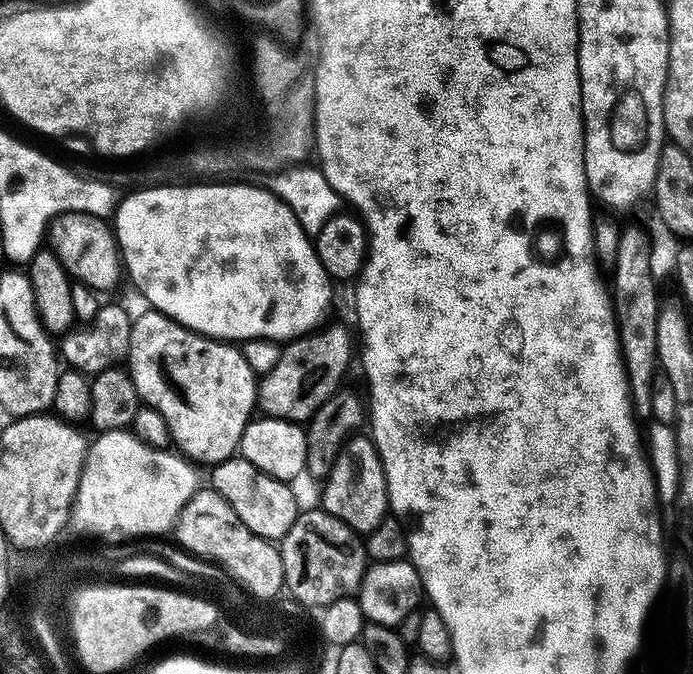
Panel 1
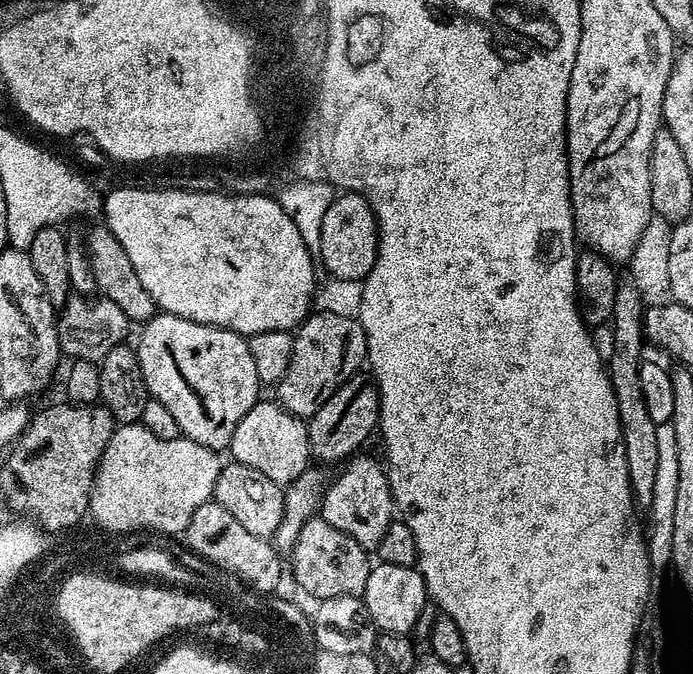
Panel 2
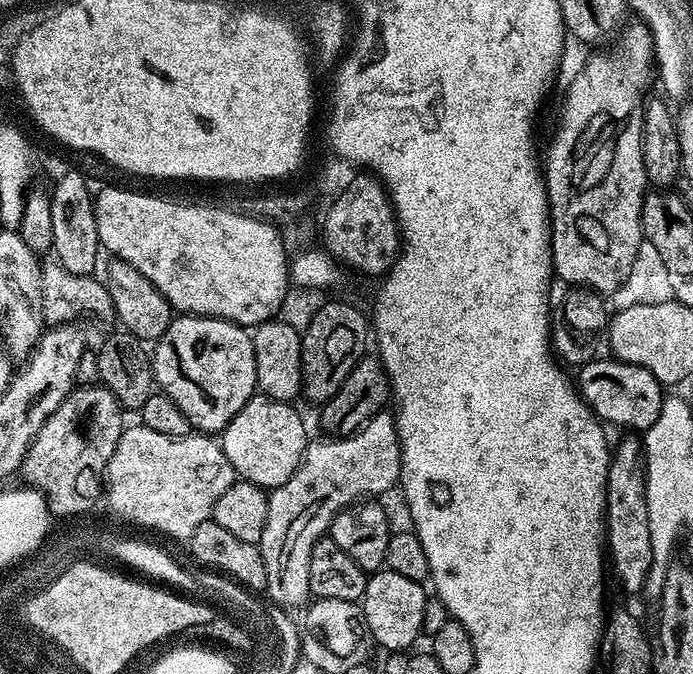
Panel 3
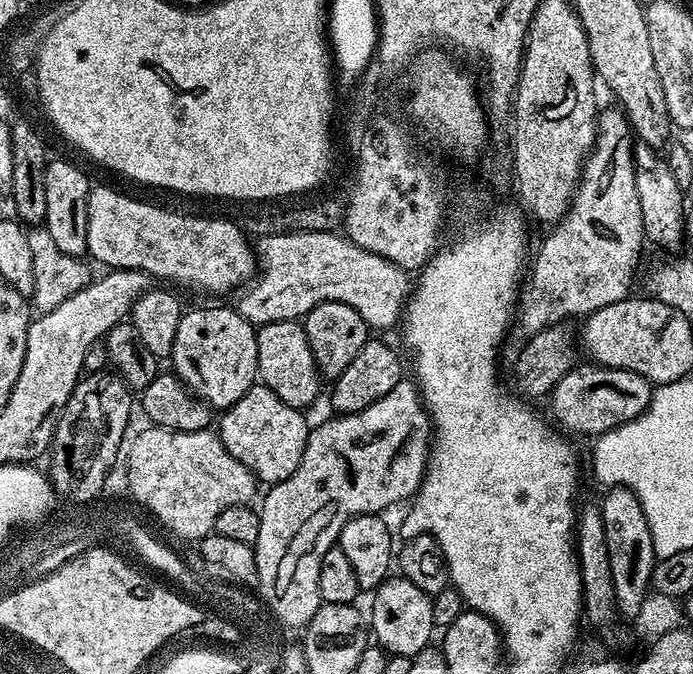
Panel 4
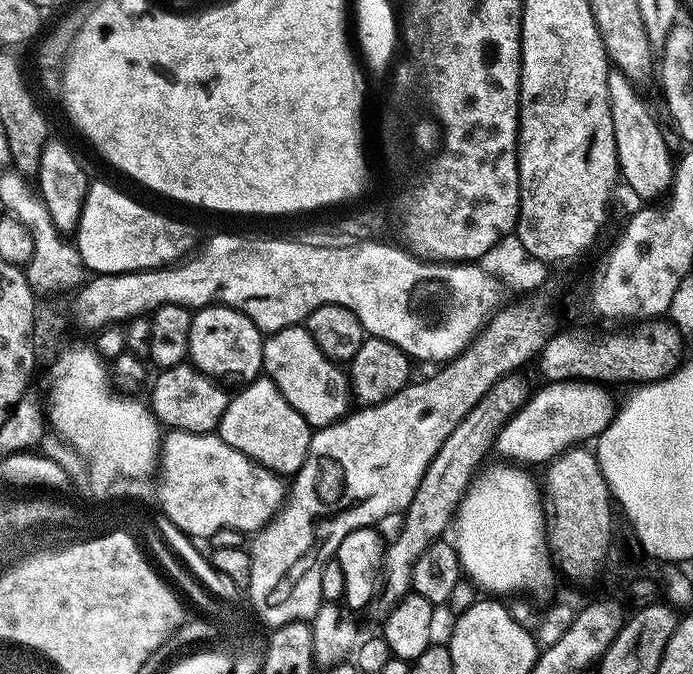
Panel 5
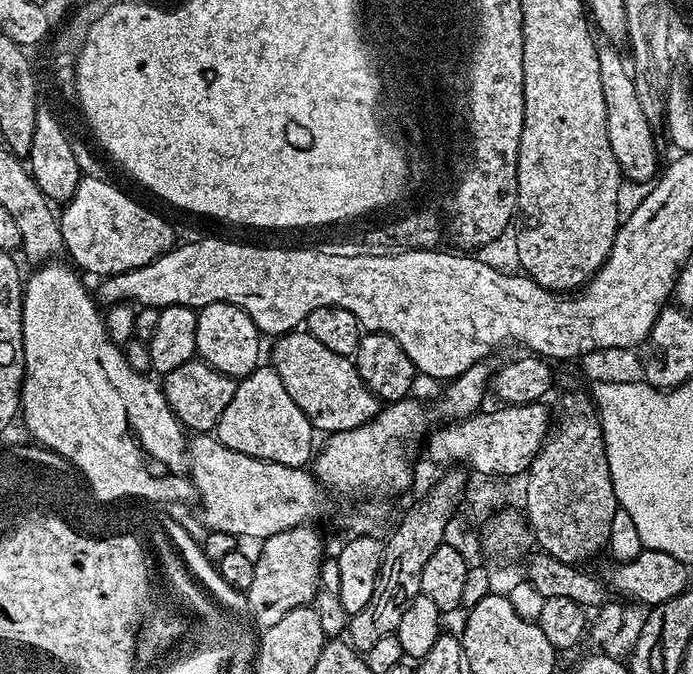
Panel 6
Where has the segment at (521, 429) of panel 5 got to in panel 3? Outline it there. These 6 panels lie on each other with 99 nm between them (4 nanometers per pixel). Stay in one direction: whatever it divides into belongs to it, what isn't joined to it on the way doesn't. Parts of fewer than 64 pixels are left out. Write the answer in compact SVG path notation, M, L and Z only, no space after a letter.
M606 359L583 365L579 372L580 396L591 406L592 412L601 422L608 422L613 412L628 430L636 434L647 432L650 426L654 426L654 422L658 422L658 414L662 414L666 388L658 382L658 378L654 378L654 374L650 374L650 370L637 364L613 363L611 359Z

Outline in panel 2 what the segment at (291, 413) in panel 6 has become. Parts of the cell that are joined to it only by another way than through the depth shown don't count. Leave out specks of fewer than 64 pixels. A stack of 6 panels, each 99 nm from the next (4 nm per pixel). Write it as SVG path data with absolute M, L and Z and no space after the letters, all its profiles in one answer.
M258 402L249 410L246 418L238 422L230 445L231 459L237 464L250 466L250 470L259 470L276 484L287 486L309 471L308 425L301 417L291 416L279 403L264 403Z

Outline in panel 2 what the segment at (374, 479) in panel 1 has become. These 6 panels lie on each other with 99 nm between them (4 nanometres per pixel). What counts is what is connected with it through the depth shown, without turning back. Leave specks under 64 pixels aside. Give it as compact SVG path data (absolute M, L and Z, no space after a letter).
M357 454L339 469L336 481L325 487L318 509L319 519L330 522L334 530L342 530L358 546L374 550L382 542L382 534L392 524L394 519L394 505L392 491L388 485L388 474L385 465L372 456Z

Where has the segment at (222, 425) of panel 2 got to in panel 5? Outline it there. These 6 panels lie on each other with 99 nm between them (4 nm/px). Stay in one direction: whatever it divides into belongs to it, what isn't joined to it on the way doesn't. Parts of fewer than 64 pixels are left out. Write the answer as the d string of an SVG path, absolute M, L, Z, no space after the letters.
M209 306L192 312L192 321L190 322L190 338L188 342L188 360L199 372L205 372L207 376L213 378L224 378L220 376L240 376L239 383L245 385L251 380L257 379L261 375L264 363L262 362L262 346L264 345L264 336L260 328L254 326L254 322L250 322L250 318L246 318L246 314L242 314L237 308L225 308L223 306Z

